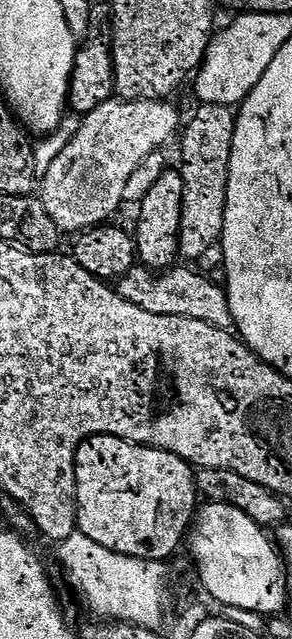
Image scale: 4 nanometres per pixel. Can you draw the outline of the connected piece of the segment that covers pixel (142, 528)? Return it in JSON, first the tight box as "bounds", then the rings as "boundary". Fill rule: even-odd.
{"bounds":[75,434,197,562],"boundary":[[[95,434],[92,438],[85,439],[75,453],[75,520],[78,533],[89,536],[89,540],[93,540],[93,544],[101,544],[101,548],[109,548],[118,554],[144,558],[146,562],[163,562],[179,545],[184,545],[192,528],[192,521],[197,511],[195,476],[196,471],[191,463],[181,460],[181,456],[177,456],[173,452],[165,452],[152,446],[140,446],[138,442],[126,442],[124,438],[118,438],[112,434]]]}

